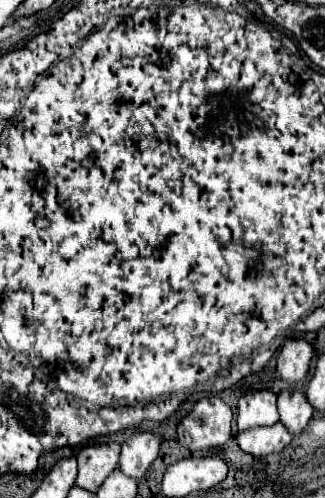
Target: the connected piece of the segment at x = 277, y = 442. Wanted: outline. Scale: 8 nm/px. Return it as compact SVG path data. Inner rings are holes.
M281 422L263 430L247 430L247 434L237 434L239 448L251 456L269 456L281 452L289 442L287 430L283 430Z

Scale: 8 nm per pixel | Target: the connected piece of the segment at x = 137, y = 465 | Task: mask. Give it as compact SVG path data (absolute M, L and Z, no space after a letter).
M137 432L121 444L119 470L129 478L141 480L159 454L161 440L151 432Z

